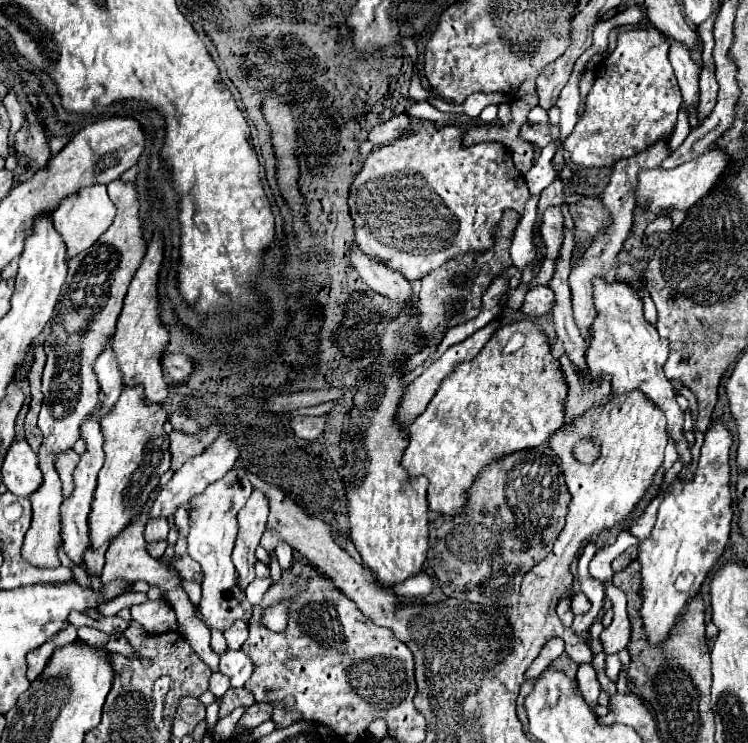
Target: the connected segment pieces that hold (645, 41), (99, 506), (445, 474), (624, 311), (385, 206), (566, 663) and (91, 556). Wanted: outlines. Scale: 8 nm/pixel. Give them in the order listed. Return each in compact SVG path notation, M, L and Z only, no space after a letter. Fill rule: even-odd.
M640 29L618 33L616 49L612 55L596 67L596 81L586 95L584 115L578 117L578 123L572 135L564 141L564 149L570 151L570 161L580 167L614 167L620 157L630 157L640 153L644 147L658 143L660 139L670 139L676 127L676 117L680 109L680 89L668 59L670 43L658 29Z
M124 387L114 409L100 419L106 463L98 473L98 485L94 491L92 509L88 513L88 539L92 549L112 543L128 527L128 523L140 515L144 503L158 487L160 473L170 469L168 435L162 429L164 421L164 407L148 405L144 401L142 387Z
M518 321L518 323L512 323L512 325L506 325L502 329L498 329L492 339L486 343L486 347L468 363L460 363L440 385L438 393L434 395L434 399L430 401L430 405L426 407L426 411L422 415L416 417L416 421L406 429L408 433L408 447L404 449L404 455L402 455L402 467L406 469L408 477L426 477L430 481L428 485L428 505L432 511L440 511L440 513L446 513L446 515L456 515L464 509L464 499L468 497L468 487L472 487L476 475L480 475L480 471L498 459L498 455L508 455L508 453L516 453L516 451L522 451L522 449L532 449L532 447L538 447L542 445L544 441L548 441L548 437L552 433L556 433L562 425L564 425L564 405L566 405L566 395L568 395L568 385L562 377L562 371L560 371L560 363L556 361L556 357L552 355L550 351L550 345L548 345L548 339L544 337L544 333L538 329L536 323L532 321ZM512 339L520 339L518 345L512 343Z
M596 279L594 283L594 303L596 303L596 311L598 317L592 323L592 341L588 343L588 351L586 351L586 363L590 367L590 375L592 379L602 379L602 375L610 375L610 383L612 383L612 395L626 395L628 391L642 391L656 407L660 407L660 411L664 411L666 415L666 431L672 437L678 457L682 459L684 467L688 467L692 463L692 455L690 455L690 445L684 439L684 431L682 431L682 409L676 403L676 391L670 383L670 379L664 375L664 363L668 359L668 341L662 339L656 331L654 325L650 325L644 315L642 315L642 301L640 297L636 297L636 293L632 293L630 285L624 285L622 281L604 281L604 279Z
M420 121L412 125L408 137L376 147L350 185L348 205L354 219L356 245L366 255L372 255L372 259L400 271L408 281L422 279L456 255L490 251L496 245L494 233L502 213L508 208L514 209L521 218L524 205L530 199L525 179L516 171L512 153L502 143L480 143L462 149L462 133L464 129L458 125L438 129L430 121Z
M562 653L554 663L552 667L564 675L568 675L570 679L576 679L576 671L578 671L578 663L574 663L566 653Z
M100 547L98 551L90 551L86 549L86 557L84 557L84 563L88 567L88 571L92 571L96 577L100 575L100 569L104 567L104 553L106 553L106 547Z

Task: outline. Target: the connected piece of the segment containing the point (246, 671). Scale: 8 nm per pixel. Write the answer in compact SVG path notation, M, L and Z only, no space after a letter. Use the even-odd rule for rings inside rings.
M224 651L220 655L220 673L230 677L230 687L242 687L252 675L252 661L242 651Z

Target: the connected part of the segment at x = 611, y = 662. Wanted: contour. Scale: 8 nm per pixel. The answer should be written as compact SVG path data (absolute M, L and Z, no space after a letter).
M607 655L606 657L606 675L614 682L617 682L618 675L622 669L622 664L618 655Z

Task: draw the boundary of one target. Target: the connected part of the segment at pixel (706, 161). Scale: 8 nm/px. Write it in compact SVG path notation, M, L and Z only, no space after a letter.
M718 147L706 151L704 155L696 157L694 161L688 161L676 169L650 169L640 171L638 175L638 189L636 189L636 201L644 203L648 201L648 207L654 215L660 215L664 209L688 209L696 201L704 199L712 187L716 187L716 179L720 179L720 173L724 173L732 163L732 155L724 155Z

